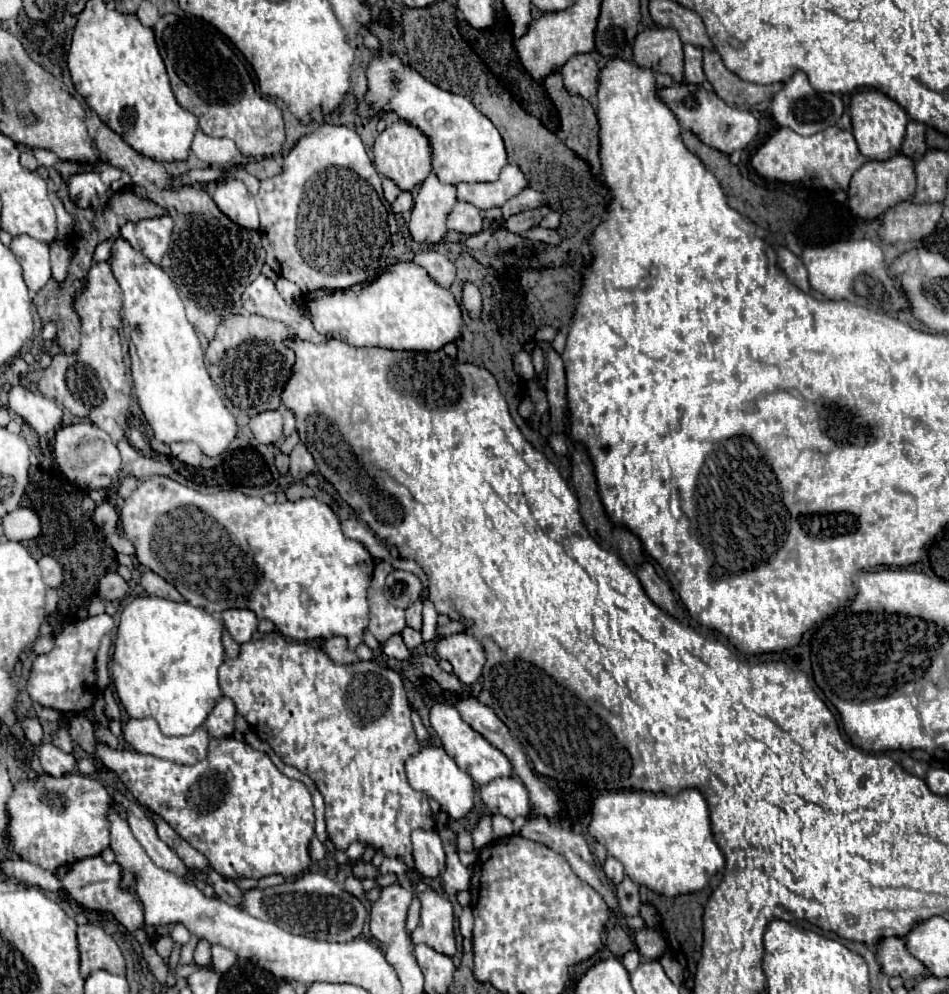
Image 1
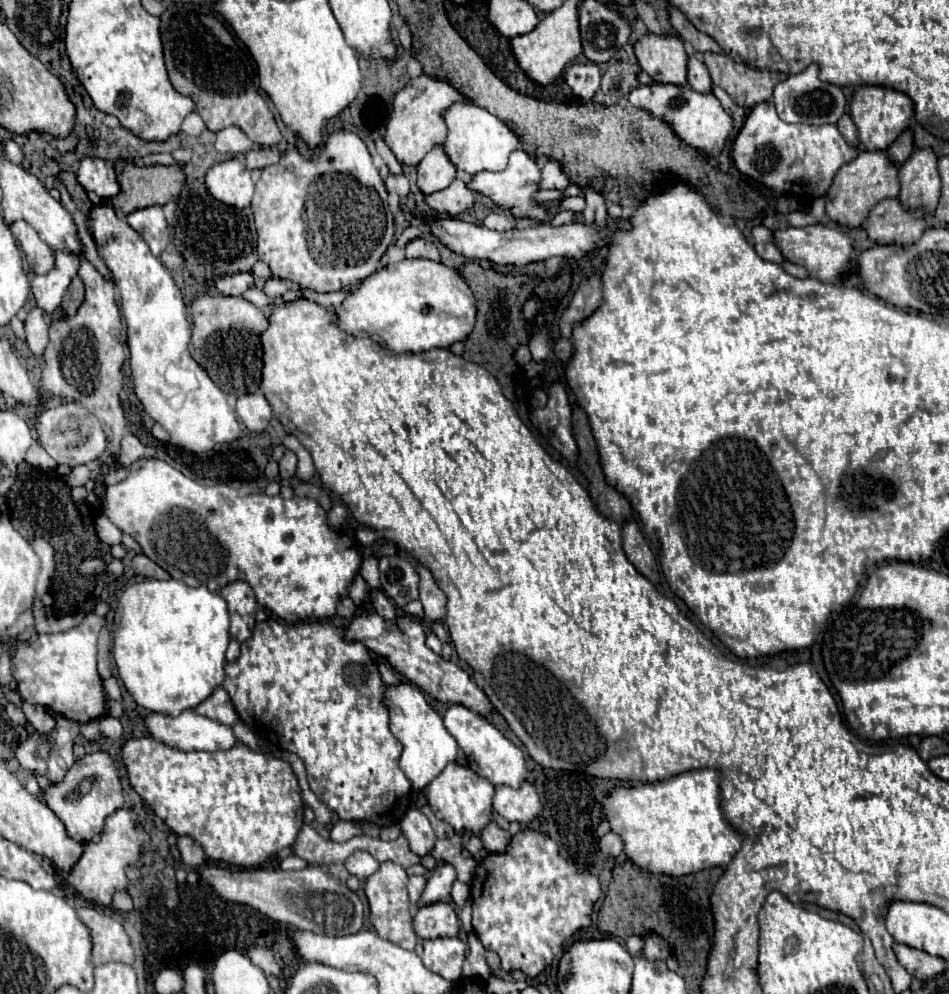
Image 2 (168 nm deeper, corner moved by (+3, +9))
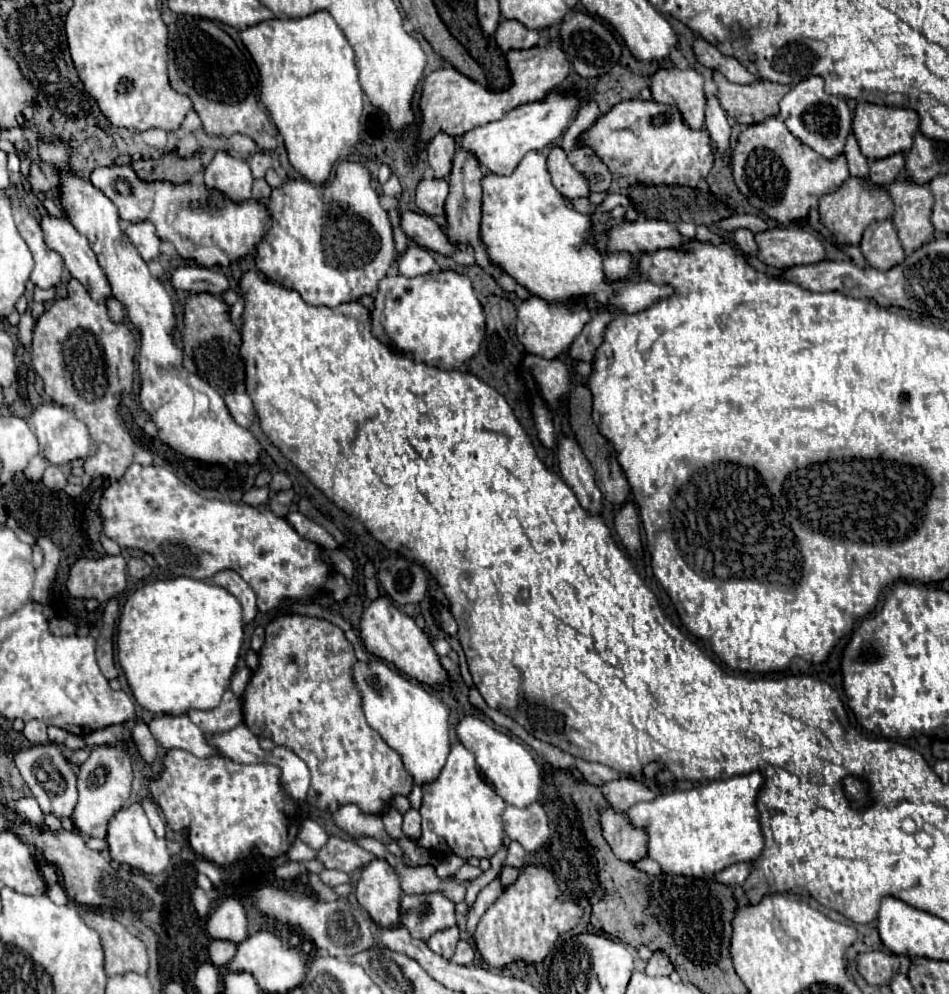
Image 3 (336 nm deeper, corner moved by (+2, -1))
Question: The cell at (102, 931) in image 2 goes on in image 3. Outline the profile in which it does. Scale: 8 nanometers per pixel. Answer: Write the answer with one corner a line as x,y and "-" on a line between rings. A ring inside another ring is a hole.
87,911
83,919
89,927
97,929
101,935
107,975
119,975
119,973
129,973
129,971
139,973
139,975
147,973
149,969
147,947
139,937
131,935
125,925
97,911

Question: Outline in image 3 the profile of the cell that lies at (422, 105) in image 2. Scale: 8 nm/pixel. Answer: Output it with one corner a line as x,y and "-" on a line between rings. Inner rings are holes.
549,41
543,47
537,45
527,51
509,51
505,57
507,57
507,67
511,71
511,87
503,91
489,89
465,77
451,65
445,65
425,77
423,95
421,95
423,125
419,135
423,145
429,141
429,137
433,137
433,133
437,133
437,129
445,129
445,133
453,133
453,137
459,139
473,127
501,119
505,113
509,113
511,109
523,103
539,101
547,91
553,91
569,73
569,61
565,53
561,53
559,41

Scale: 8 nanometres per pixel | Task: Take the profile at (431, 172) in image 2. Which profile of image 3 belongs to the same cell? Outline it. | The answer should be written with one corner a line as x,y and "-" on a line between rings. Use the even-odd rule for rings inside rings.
439,131
427,145
427,153
429,153
429,165
435,169
435,177
441,179
445,175
449,175
449,165
453,161
453,153
455,153
457,141
455,137

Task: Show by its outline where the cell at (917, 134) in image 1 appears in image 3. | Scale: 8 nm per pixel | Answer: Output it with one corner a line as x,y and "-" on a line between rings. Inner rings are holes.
903,153
885,157
885,159
879,159
879,161
871,161
871,163
869,163
869,169
871,169
869,181
871,181
873,185
885,187
885,185
893,183
893,181
901,175
903,167
905,167
905,157
903,157

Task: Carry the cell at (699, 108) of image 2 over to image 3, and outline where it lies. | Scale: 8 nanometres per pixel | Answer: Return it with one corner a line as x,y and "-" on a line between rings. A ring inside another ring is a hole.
633,99
617,103
609,113
597,117
597,121
581,133
579,141
595,151
621,189
633,185
695,187
713,167
707,129
689,129
677,109
655,101

